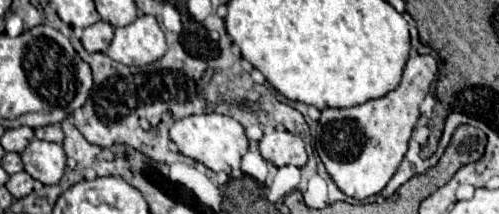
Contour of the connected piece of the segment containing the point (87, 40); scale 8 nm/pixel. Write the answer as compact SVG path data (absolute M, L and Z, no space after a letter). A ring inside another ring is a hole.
M98 20L96 24L84 30L82 46L86 48L86 52L106 52L112 42L112 36L114 36L114 28L108 22Z

